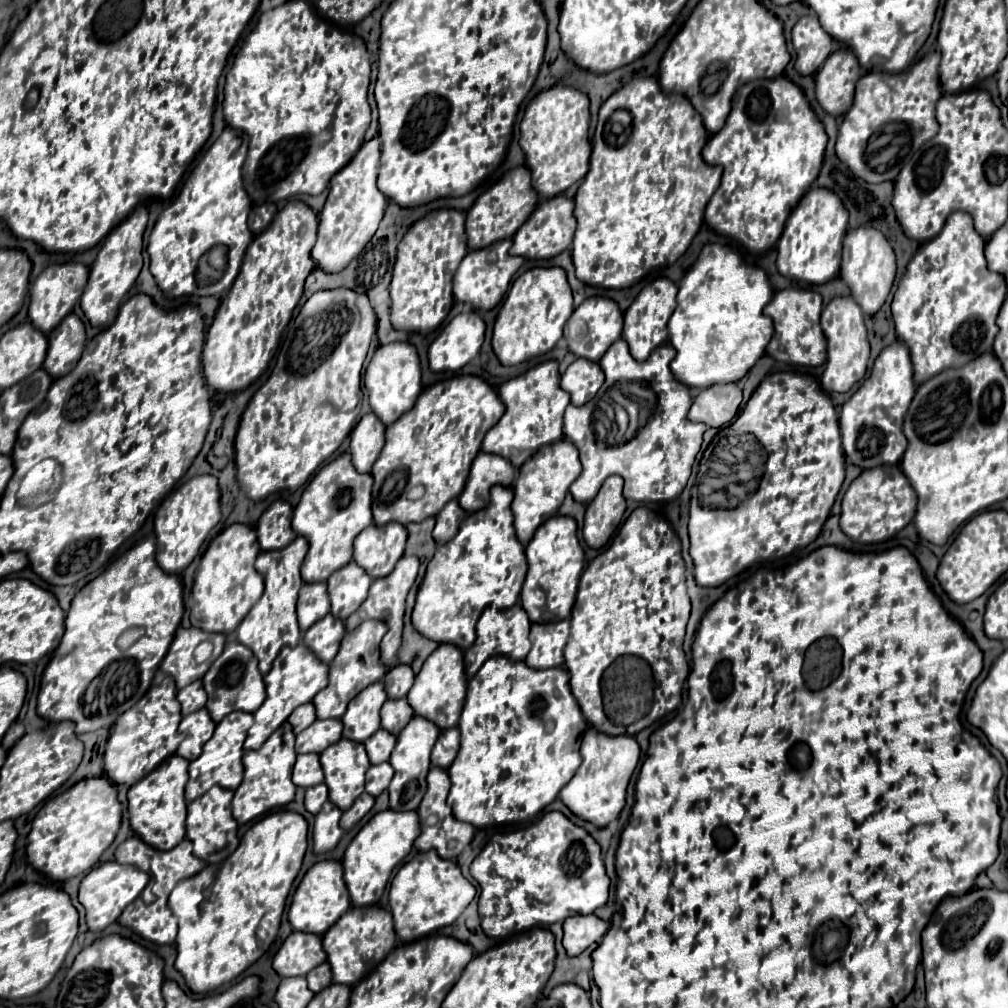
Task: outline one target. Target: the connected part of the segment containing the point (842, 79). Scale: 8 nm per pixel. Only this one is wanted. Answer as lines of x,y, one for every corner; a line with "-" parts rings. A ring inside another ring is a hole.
851,50
833,52
815,74
817,102
831,116
843,116
853,104
855,82
861,78
861,66

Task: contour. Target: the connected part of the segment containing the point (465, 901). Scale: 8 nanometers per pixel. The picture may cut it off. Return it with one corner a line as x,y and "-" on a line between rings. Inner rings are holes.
419,852
413,860
399,868
391,882
389,906
397,938
401,942
413,942
431,934
431,930
453,924
475,898
475,894
475,886
461,874
453,860
443,860
437,856
437,852

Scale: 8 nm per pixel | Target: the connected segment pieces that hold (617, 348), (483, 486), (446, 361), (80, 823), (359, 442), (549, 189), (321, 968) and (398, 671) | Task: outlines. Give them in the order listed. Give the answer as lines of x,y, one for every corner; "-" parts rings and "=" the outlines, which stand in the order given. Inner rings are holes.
617,340
615,344
609,346
609,350
603,354
603,358
599,362
599,366
605,374
605,382
597,395
583,406
575,406
571,403
567,406
563,432
577,446
581,464
583,464
583,472
571,484
571,494
577,502
589,504
597,496
603,480
611,474
623,476
627,500
663,502
663,500
673,500
683,492
683,488
691,476
691,468
693,468
695,456
701,448
703,432
707,426
687,420
687,412
691,408
691,396
689,396
689,388
685,384
677,382
669,370
669,364
673,358
675,358
675,350
669,344
663,344
663,346
655,348
645,362
637,362
629,354
627,342
-
619,380
645,382
655,392
657,406
655,406
649,422
637,432
637,436
633,440
629,440
627,444
621,444
621,446
613,446
607,440
597,440
595,424
591,422
591,418
593,418
593,410
600,398
=
479,452
471,466
465,490
459,496
461,508
465,508
465,512
477,512
487,508
491,486
499,484
509,488
513,478
515,478
515,468
507,458
489,452
=
467,310
455,316
429,346
429,366
435,372
459,370
481,350
485,322
=
105,776
85,778
41,806
27,836
27,858
45,876
61,882
69,880
89,872
99,862
101,854
115,840
119,826
121,804
115,786
=
365,414
351,432
351,456
357,472
371,472
385,444
385,424
373,414
=
553,86
543,90
525,110
519,144
527,156
533,188
539,196
559,196
589,172
589,98
571,86
=
323,962
317,968
313,968
307,974
307,982
309,982
309,988
313,992
321,992
323,988
327,988
331,984
331,968
329,968
329,964
=
407,664
393,666
383,678
387,696
389,698
405,698
407,692
411,690
411,686
413,686
413,678
415,678
415,674

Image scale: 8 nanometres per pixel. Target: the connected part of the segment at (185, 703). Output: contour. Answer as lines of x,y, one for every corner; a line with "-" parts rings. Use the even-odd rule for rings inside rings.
197,680
197,682
193,682
193,684
185,686
185,688
181,688
177,692
177,700
181,702
183,716
187,716
187,714
191,714
195,710
201,710
205,706
205,702
207,702
207,692
203,690
201,680

